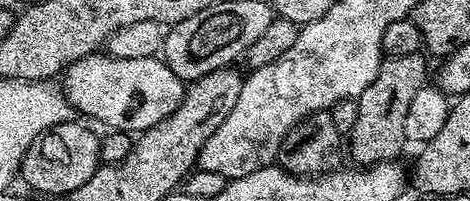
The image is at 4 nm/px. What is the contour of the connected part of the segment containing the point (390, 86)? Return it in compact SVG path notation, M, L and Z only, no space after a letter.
M418 52L412 54L411 56L391 56L390 58L382 57L381 59L381 67L379 68L379 72L375 72L375 80L371 80L371 84L367 84L367 88L362 92L360 98L357 99L357 107L359 108L359 116L355 120L355 128L353 131L347 136L347 154L354 158L356 165L358 167L364 168L366 166L374 166L376 162L391 162L394 161L398 157L397 153L400 152L404 146L407 146L407 141L404 134L404 125L406 123L406 115L407 108L411 105L411 100L414 99L415 94L419 92L420 89L423 89L427 86L427 80L425 77L428 76L429 70L425 67L425 58L426 55L424 53Z

